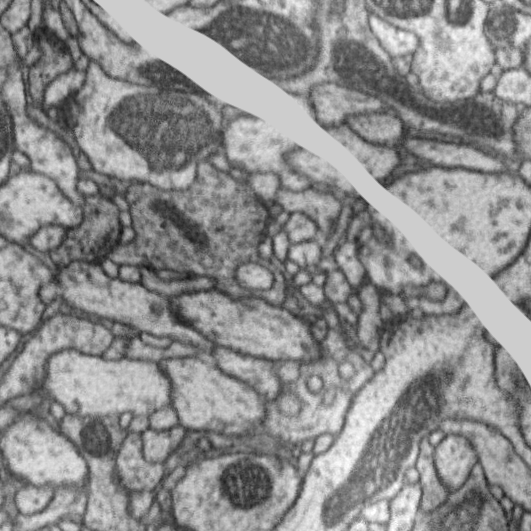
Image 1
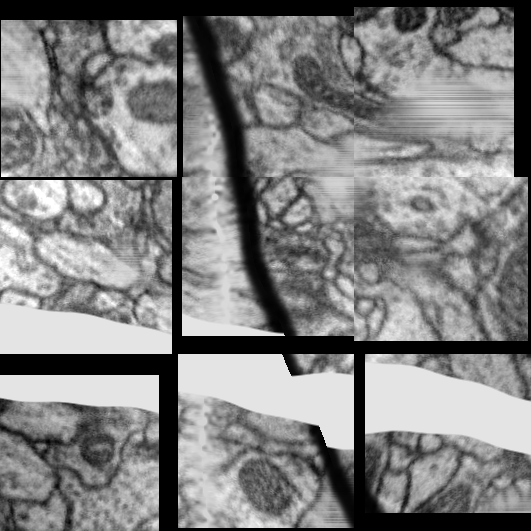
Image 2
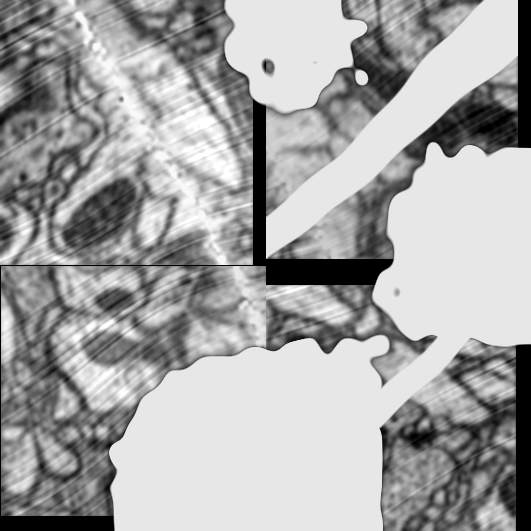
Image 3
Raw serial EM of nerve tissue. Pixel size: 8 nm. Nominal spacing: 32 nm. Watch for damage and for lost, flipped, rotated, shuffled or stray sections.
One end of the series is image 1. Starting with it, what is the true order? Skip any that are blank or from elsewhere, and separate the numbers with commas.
1, 2, 3

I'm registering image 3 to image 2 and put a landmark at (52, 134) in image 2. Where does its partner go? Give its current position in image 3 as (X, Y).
(21, 381)

